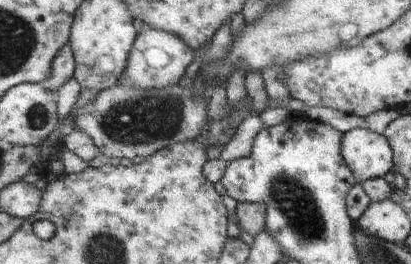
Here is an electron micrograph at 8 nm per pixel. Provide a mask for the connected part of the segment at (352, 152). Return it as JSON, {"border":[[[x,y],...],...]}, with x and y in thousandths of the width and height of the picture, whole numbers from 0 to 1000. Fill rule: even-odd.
{"border":[[[861,485],[835,519],[832,576],[847,633],[864,655],[871,697],[905,674],[932,674],[961,633],[961,580],[944,523],[932,508],[876,485]]]}

